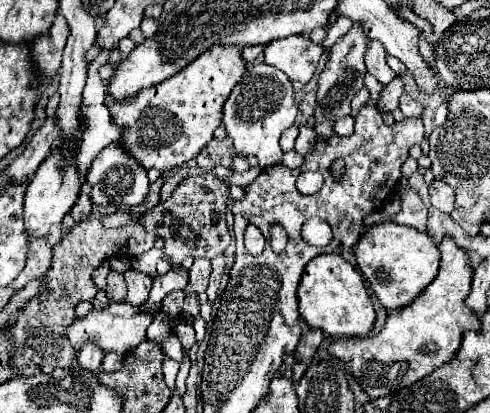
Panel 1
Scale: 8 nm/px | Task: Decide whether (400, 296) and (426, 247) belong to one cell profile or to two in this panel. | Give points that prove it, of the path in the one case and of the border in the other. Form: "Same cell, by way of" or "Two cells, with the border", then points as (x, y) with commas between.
Same cell, by way of (406, 297)

